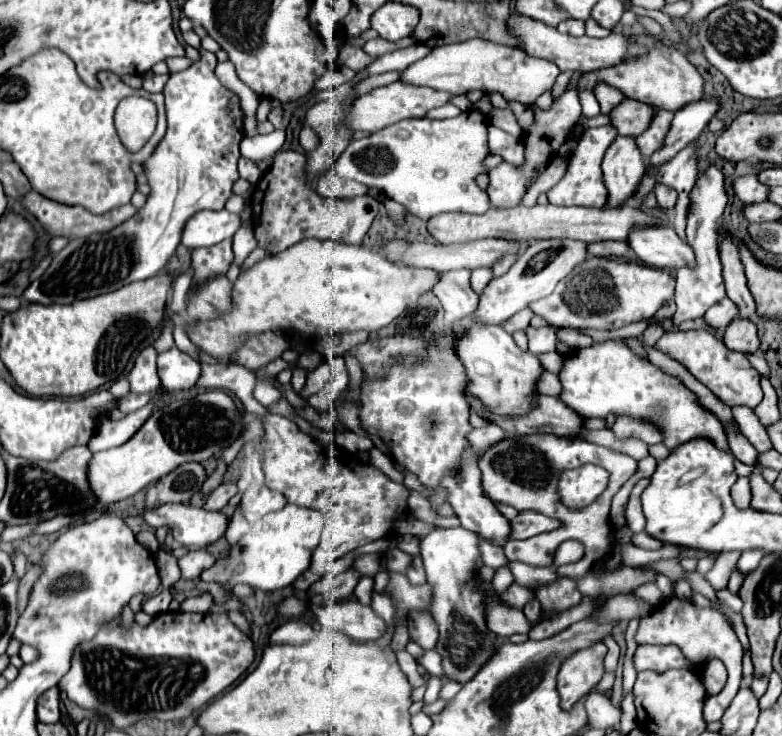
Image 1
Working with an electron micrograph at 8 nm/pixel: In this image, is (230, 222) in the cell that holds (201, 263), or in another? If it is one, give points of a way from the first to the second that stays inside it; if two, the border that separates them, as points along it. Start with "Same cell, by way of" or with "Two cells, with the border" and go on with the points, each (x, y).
Two cells, with the border (192, 249), (210, 247), (214, 244), (219, 244), (220, 242), (222, 242), (222, 240), (233, 239)

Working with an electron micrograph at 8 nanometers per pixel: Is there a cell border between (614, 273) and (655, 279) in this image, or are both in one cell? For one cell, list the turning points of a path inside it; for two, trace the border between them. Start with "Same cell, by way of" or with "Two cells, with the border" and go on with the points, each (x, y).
Same cell, by way of (637, 272)

